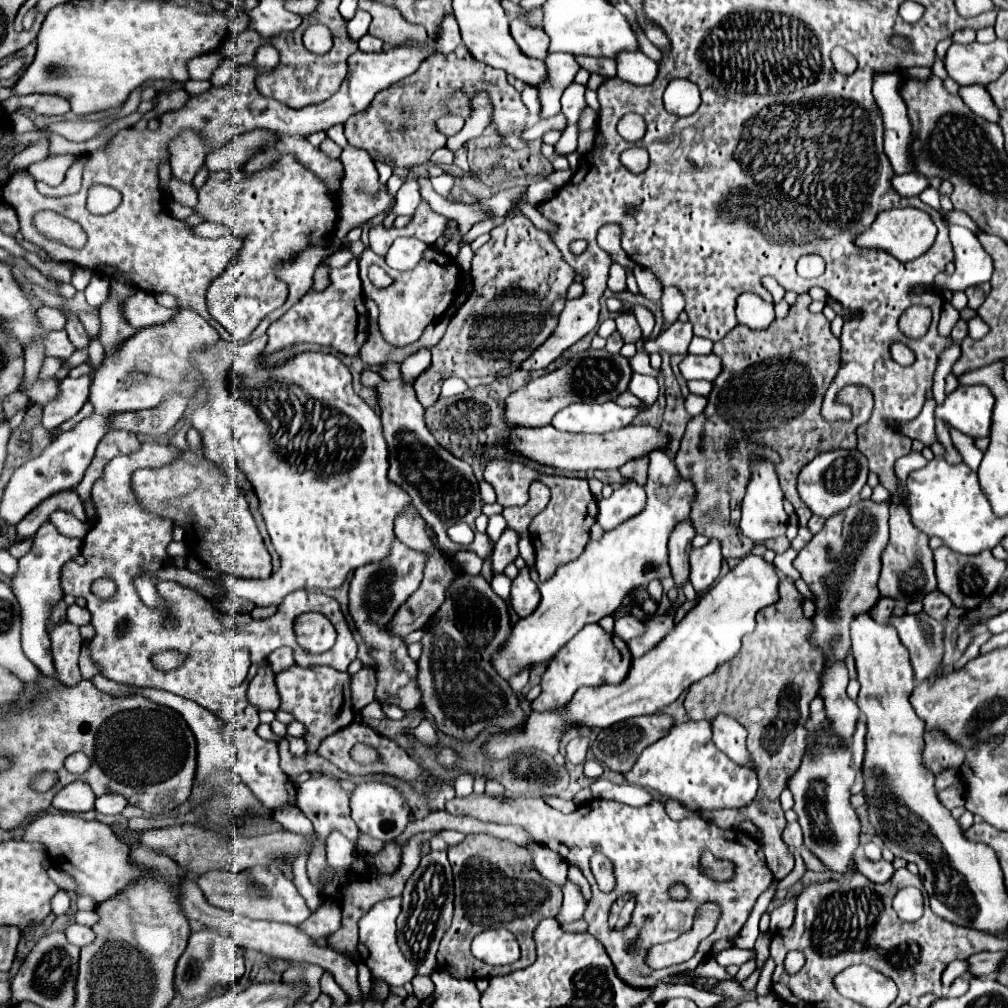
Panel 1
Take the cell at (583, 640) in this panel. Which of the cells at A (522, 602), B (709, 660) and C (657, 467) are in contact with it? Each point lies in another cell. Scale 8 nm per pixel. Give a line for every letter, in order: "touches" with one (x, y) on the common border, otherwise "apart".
A: apart
B: touches (588, 686)
C: touches (572, 637)

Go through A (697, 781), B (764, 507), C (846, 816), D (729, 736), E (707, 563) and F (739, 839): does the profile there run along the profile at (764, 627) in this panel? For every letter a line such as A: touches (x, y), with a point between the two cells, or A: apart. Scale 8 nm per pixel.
A: touches (745, 804)
B: apart
C: touches (796, 771)
D: touches (743, 727)
E: apart
F: touches (766, 861)

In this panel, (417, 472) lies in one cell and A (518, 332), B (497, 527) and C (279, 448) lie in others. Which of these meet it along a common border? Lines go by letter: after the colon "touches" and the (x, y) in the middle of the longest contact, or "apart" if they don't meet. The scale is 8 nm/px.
A: touches (416, 396)
B: touches (489, 540)
C: touches (388, 455)

